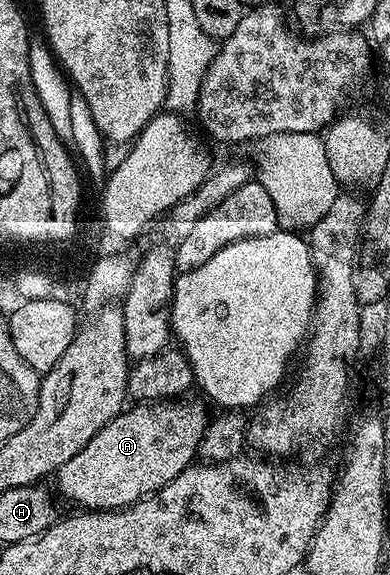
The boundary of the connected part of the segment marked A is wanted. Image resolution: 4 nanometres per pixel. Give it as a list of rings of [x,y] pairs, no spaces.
[[[167,400],[164,402],[152,402],[149,404],[134,404],[123,409],[68,464],[64,464],[56,471],[58,478],[57,493],[67,498],[70,502],[75,502],[75,507],[83,511],[92,510],[121,510],[124,506],[133,506],[148,494],[154,494],[164,484],[168,484],[180,472],[184,472],[186,467],[195,461],[199,453],[199,446],[202,437],[205,436],[208,416],[206,416],[205,401],[186,402],[187,400]]]

